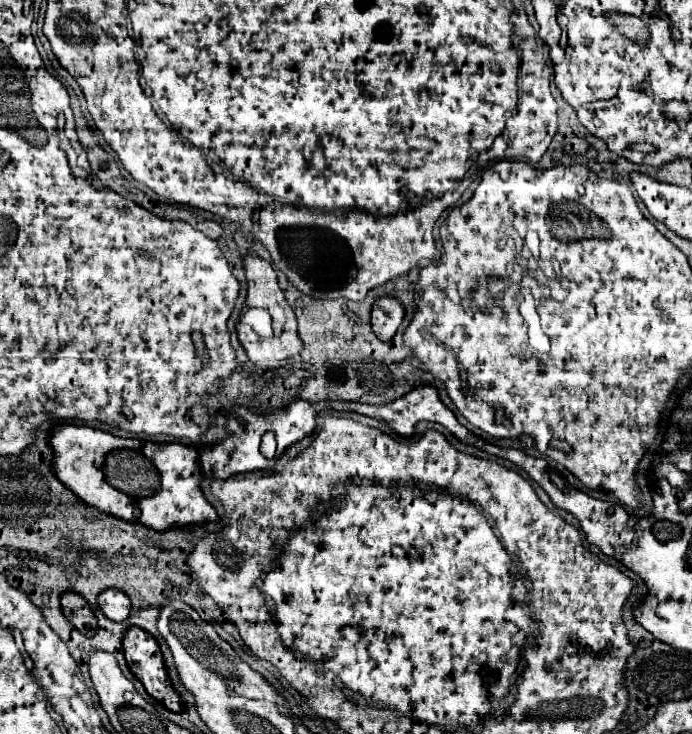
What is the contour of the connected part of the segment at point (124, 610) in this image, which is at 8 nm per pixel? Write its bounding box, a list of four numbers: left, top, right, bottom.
[99,588,131,622]

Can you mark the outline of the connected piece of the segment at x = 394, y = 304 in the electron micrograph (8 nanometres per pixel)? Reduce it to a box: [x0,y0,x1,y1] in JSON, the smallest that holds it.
[371,296,403,340]

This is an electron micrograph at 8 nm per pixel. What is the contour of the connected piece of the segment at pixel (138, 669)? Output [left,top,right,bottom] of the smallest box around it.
[123,628,183,712]

